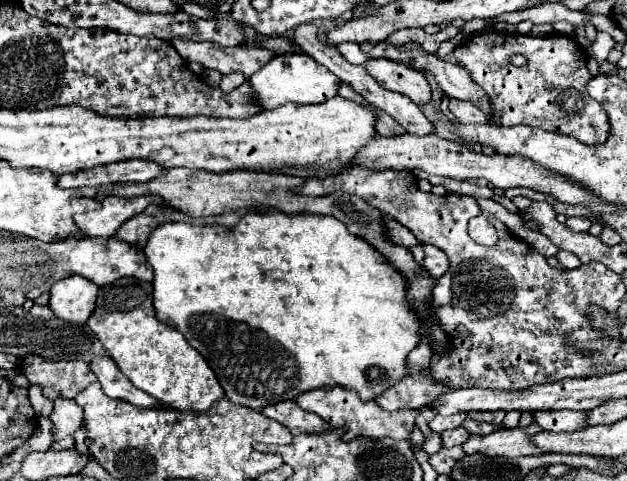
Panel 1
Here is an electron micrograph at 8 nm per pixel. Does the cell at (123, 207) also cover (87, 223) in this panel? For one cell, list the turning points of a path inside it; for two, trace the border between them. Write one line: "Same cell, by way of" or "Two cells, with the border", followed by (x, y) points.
Same cell, by way of (105, 214)

